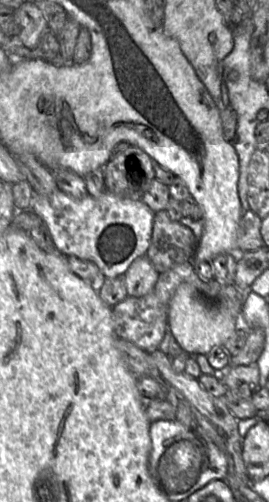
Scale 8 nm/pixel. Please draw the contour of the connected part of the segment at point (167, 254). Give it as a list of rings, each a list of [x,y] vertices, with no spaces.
[[[167,209],[155,213],[150,246],[146,257],[159,273],[191,262],[198,245],[193,231],[172,220]]]

